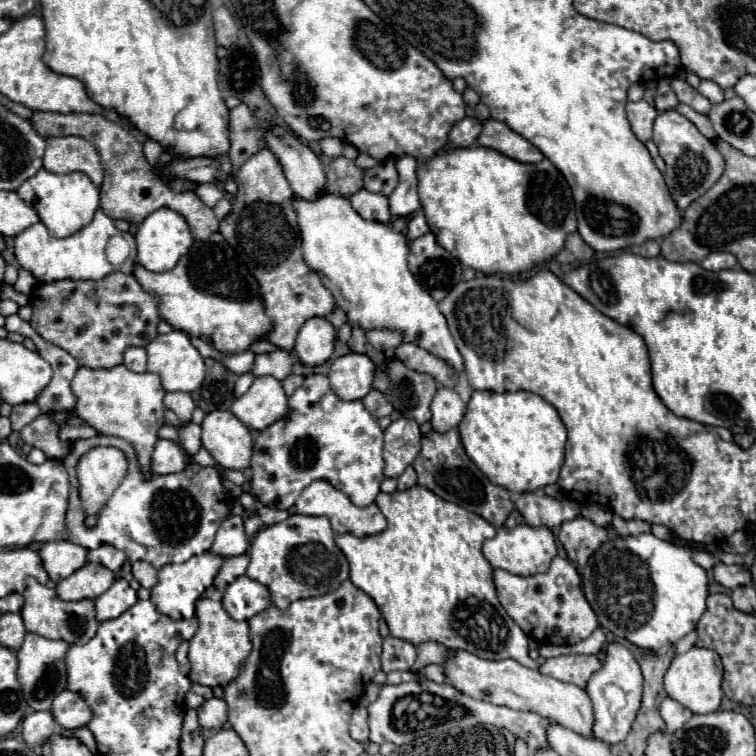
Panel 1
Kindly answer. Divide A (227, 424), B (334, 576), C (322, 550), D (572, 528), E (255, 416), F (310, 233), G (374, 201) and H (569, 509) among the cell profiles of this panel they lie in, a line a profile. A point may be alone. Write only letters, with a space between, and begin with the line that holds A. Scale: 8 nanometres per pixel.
A
B C
D
E
F
G
H

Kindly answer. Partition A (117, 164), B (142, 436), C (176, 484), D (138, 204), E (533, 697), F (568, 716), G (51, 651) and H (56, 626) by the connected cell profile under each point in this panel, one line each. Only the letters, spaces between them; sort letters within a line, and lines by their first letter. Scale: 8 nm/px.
A D
B
C
E F
G
H

